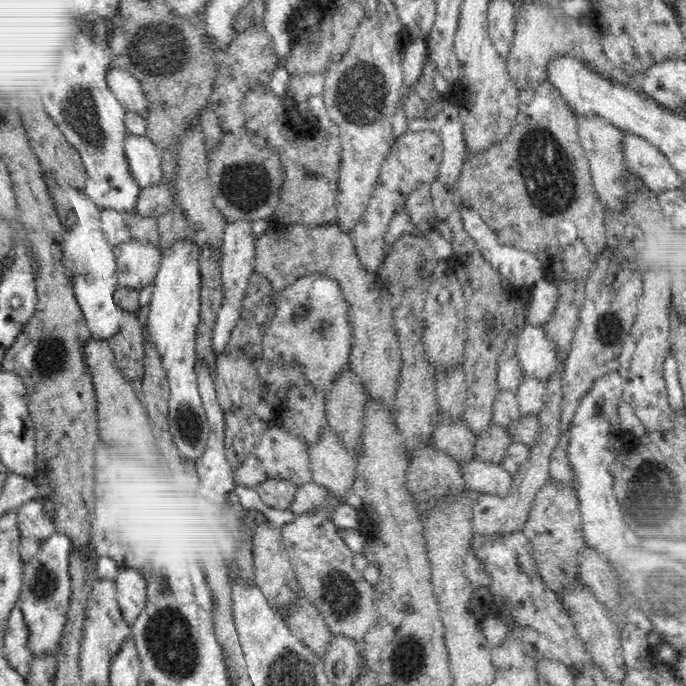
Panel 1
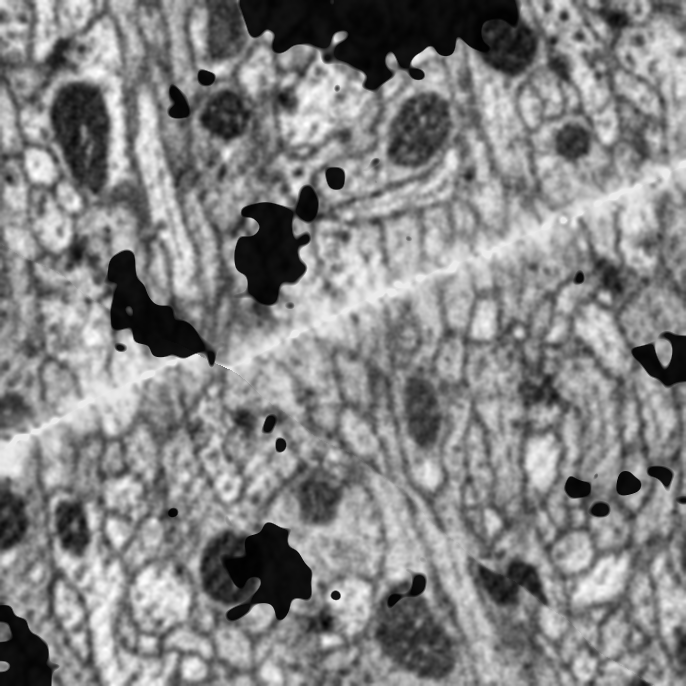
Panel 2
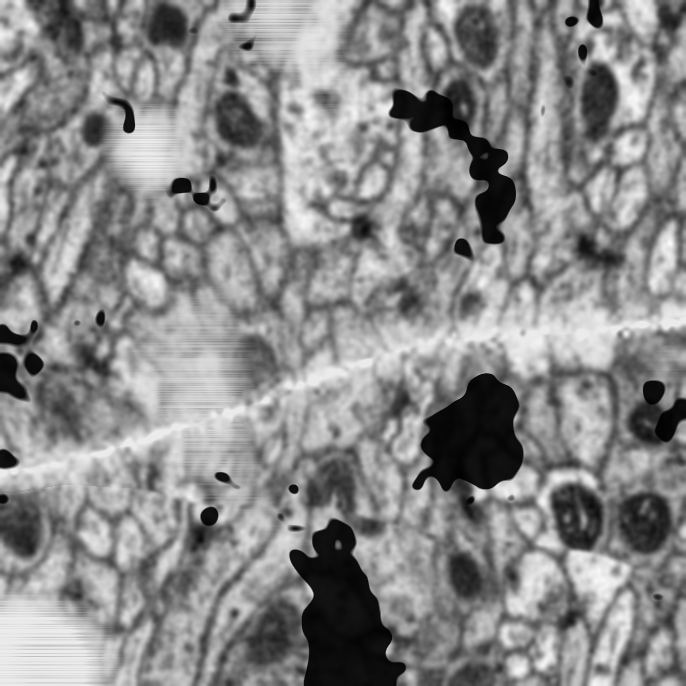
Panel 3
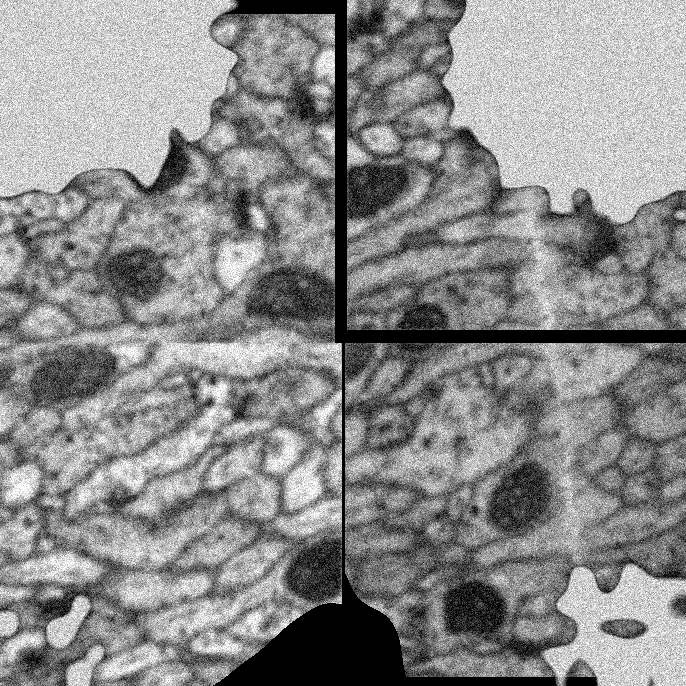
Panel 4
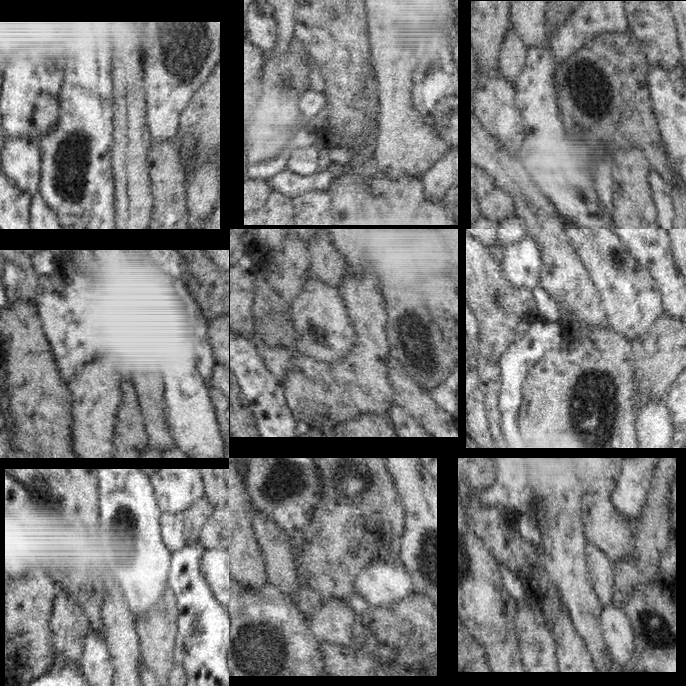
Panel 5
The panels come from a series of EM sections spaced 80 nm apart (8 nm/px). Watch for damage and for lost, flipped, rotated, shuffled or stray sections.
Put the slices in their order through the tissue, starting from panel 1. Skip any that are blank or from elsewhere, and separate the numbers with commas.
1, 5, 3, 4, 2

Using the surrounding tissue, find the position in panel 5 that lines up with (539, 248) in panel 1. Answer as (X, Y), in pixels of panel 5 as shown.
(564, 348)

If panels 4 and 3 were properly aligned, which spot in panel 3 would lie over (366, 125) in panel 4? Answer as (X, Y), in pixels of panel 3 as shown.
(653, 143)

